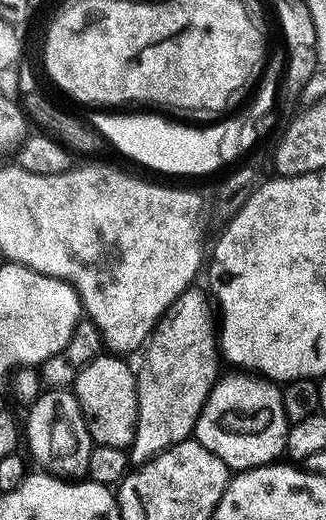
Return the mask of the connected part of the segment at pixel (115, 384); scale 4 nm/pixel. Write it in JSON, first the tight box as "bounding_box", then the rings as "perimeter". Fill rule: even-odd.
{"bounding_box":[73,358,141,450],"perimeter":[[[102,358],[88,362],[76,374],[73,391],[81,406],[81,414],[85,418],[85,426],[92,441],[101,447],[127,450],[135,441],[137,418],[141,415],[137,372],[134,367],[131,369],[129,365],[123,364],[119,369],[109,369],[107,376],[102,376],[99,372],[105,371],[106,368],[107,364]]]}

